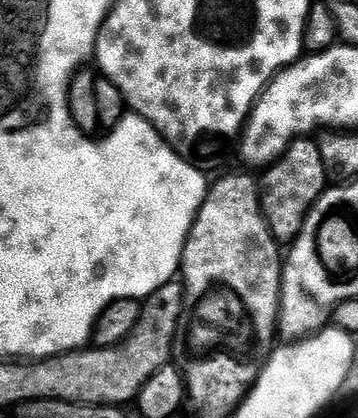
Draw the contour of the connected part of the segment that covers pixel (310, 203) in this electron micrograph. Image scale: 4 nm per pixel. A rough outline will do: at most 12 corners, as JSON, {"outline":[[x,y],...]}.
{"outline":[[295,140],[258,184],[260,214],[291,242],[329,183],[319,143]]}

